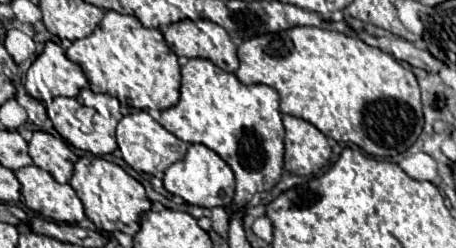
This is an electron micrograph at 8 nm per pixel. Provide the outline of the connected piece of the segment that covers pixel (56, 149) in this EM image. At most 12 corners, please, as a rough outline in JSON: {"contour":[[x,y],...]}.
{"contour":[[34,131],[36,167],[70,181],[78,157],[62,137]]}

